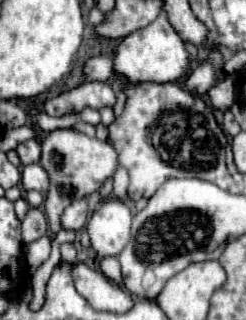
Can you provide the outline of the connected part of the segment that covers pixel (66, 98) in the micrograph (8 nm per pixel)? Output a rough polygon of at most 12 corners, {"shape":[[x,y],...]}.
{"shape":[[89,81],[47,99],[45,111],[61,117],[85,107],[115,105],[107,83]]}

